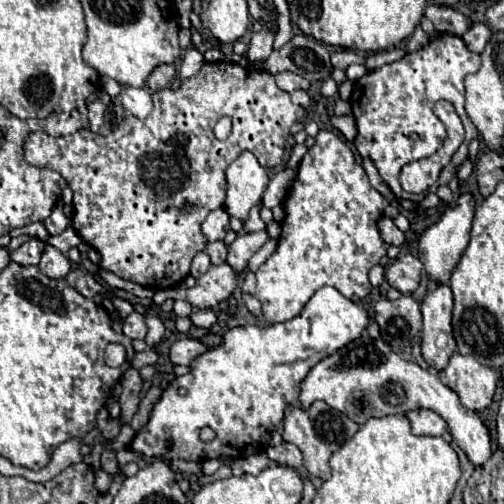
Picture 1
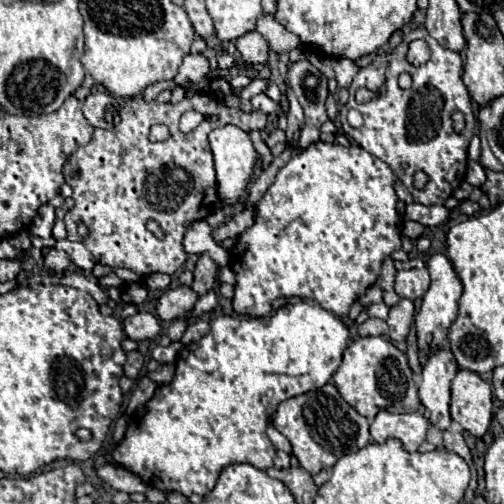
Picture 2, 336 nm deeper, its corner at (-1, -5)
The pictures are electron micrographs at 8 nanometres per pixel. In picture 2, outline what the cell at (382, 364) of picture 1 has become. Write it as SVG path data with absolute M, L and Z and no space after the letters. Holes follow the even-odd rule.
M368 336L350 342L332 382L336 384L344 400L368 420L372 420L380 410L402 414L418 412L422 406L406 356L386 336Z

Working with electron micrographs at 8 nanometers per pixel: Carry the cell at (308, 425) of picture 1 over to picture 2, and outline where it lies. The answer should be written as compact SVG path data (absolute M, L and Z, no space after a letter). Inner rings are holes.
M328 382L320 390L312 390L302 396L284 400L276 410L276 418L272 424L290 440L294 456L310 474L330 470L340 456L356 452L370 442L370 422L342 400L332 382Z

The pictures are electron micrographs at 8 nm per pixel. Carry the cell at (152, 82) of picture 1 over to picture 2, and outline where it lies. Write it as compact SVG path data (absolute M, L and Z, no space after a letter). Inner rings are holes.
M188 54L178 68L174 82L176 84L194 84L194 82L200 82L208 72L210 72L210 66L204 56Z

